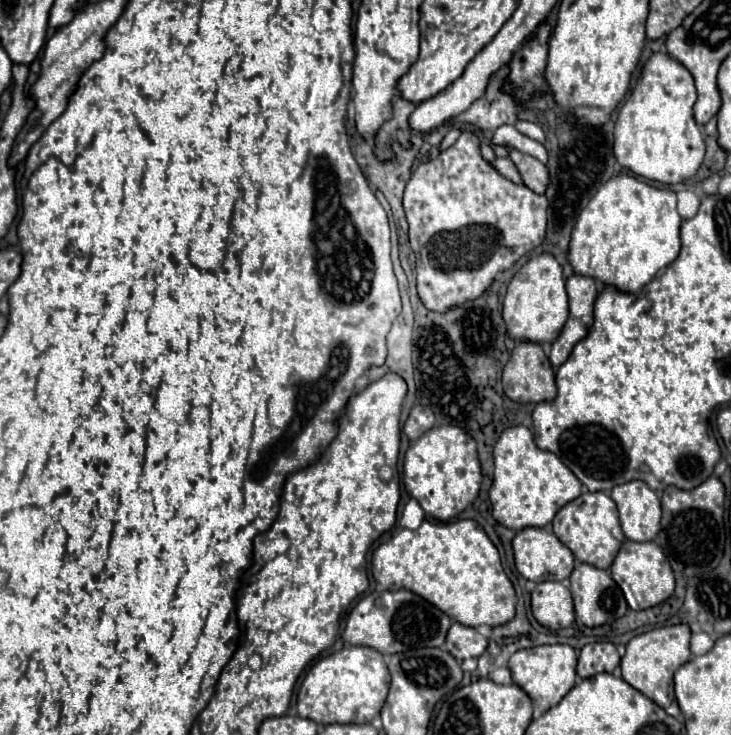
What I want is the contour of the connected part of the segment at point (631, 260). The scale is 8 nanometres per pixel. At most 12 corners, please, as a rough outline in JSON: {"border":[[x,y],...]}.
{"border":[[611,178],[581,210],[575,274],[639,292],[681,250],[671,190]]}

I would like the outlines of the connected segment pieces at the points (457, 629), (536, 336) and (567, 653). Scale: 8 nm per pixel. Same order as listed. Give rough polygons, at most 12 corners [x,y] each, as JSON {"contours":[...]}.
{"contours":[[[453,622],[445,646],[457,660],[479,658],[487,638]],[[551,254],[513,276],[503,320],[513,340],[553,342],[569,316]],[[535,646],[509,658],[513,682],[539,710],[573,686],[571,646]]]}

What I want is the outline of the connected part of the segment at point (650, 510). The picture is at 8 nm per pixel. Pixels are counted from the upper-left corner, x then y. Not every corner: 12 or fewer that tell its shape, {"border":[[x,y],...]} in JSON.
{"border":[[641,480],[615,486],[625,536],[653,540],[659,496]]}

